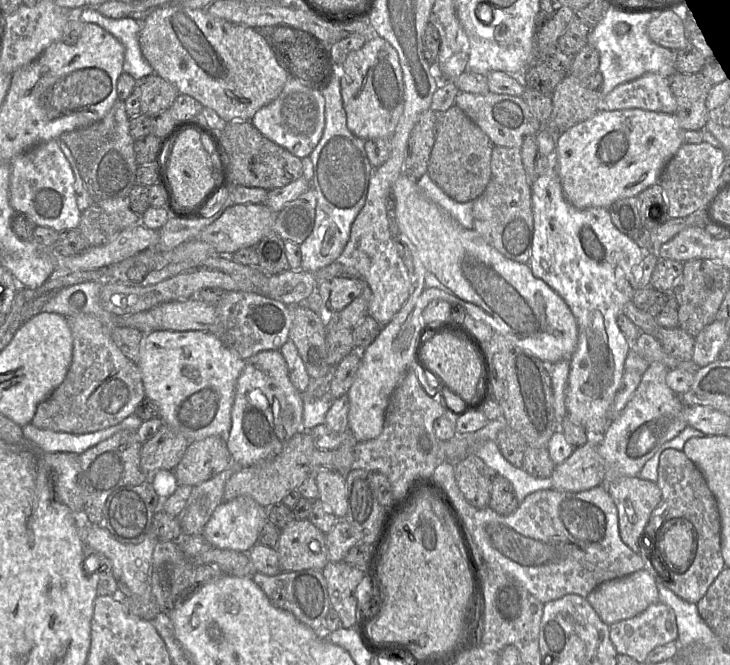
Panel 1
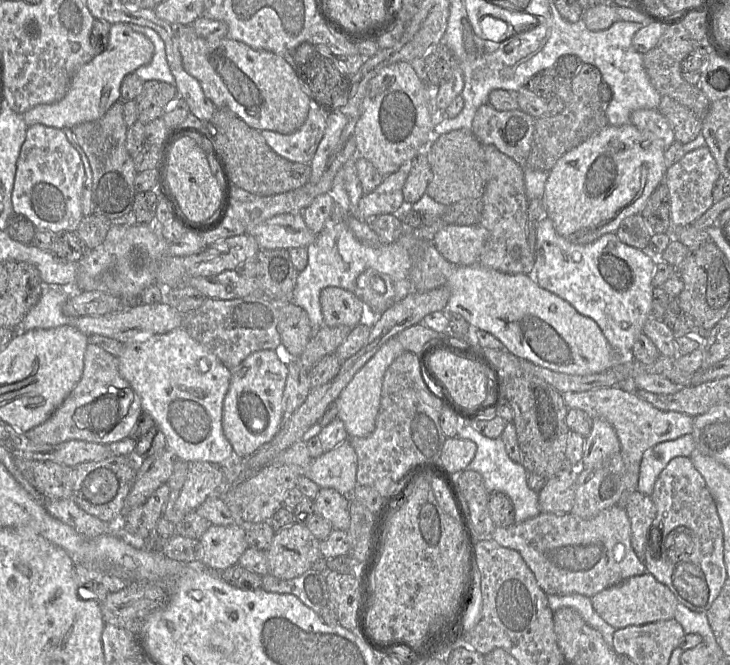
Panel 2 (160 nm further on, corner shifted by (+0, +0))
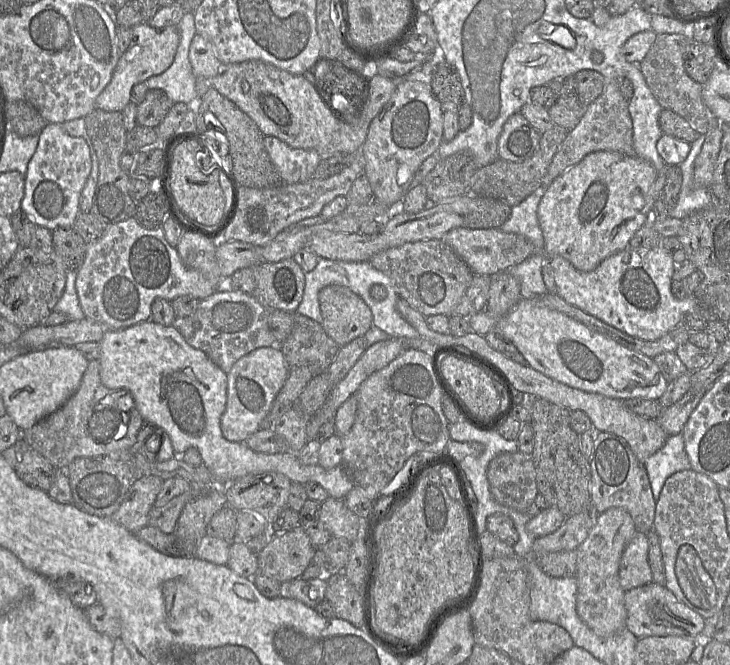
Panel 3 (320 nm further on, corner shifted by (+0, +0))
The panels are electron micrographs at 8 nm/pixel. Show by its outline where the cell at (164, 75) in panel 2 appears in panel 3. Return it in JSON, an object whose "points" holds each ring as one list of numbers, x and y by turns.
{"points":[[186,12,177,24,180,42,171,66,159,75,145,81,149,89,157,88,166,92,174,102,194,105,198,101,197,77,192,71,189,49,197,32,192,12]]}

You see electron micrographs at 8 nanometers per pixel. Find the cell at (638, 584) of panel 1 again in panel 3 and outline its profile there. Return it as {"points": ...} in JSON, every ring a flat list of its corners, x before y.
{"points":[[653,581,625,591,624,605,627,612,625,627,637,638,680,636,695,640,704,628,704,618,680,602,664,585]]}

